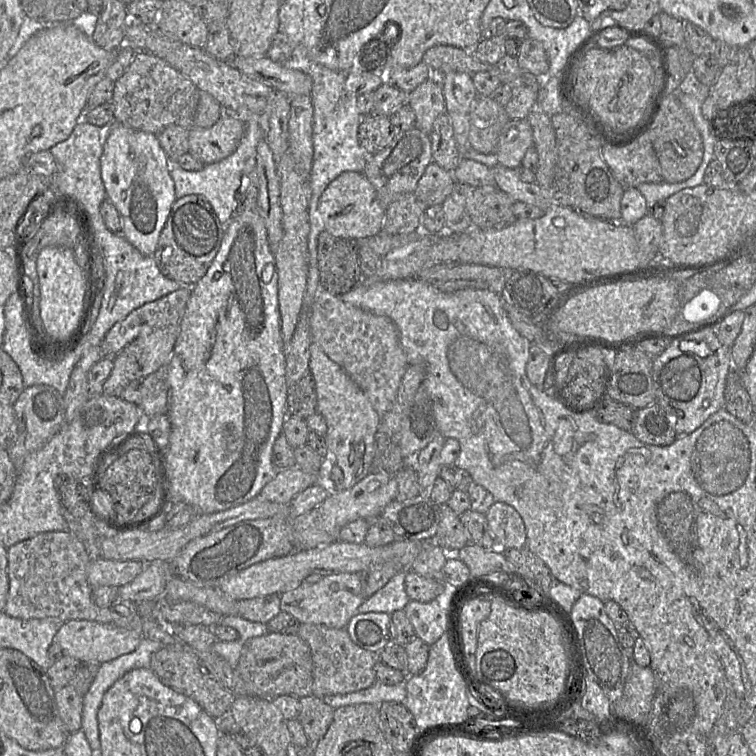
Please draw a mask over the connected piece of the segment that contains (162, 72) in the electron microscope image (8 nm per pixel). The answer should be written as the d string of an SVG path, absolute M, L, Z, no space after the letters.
M137 51L129 67L114 82L112 102L114 120L124 126L158 134L169 125L191 128L197 109L200 90L163 59Z

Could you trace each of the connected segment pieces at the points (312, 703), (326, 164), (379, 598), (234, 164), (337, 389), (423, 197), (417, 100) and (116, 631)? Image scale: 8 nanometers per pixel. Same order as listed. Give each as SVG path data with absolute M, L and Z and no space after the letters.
M310 695L300 699L301 711L298 716L310 743L318 743L328 731L334 711L322 699Z
M305 54L292 55L285 64L292 69L308 74L313 81L311 98L313 103L313 164L309 176L311 197L309 201L310 233L308 236L308 277L304 294L305 306L311 306L320 290L317 259L317 242L324 230L321 215L318 212L320 197L327 186L345 171L364 172L371 154L364 149L358 138L361 114L357 107L357 97L345 94L346 73L329 69Z
M401 570L394 575L384 587L371 597L366 598L358 608L357 614L368 612L384 612L391 615L398 610L404 610L410 598L405 590L405 576L407 571Z
M237 110L231 113L243 121L245 132L237 149L230 156L207 164L203 169L197 171L188 171L177 164L170 164L170 176L174 181L176 199L190 194L203 196L210 203L223 225L227 225L232 220L243 176L255 171L257 146L265 138L268 130L267 114L257 115L249 110Z
M314 341L310 345L309 372L315 381L316 410L327 424L325 437L329 456L343 471L342 488L351 488L376 468L376 433L380 415L364 392Z
M432 161L420 178L414 194L423 207L442 205L455 187L452 173Z
M428 79L408 94L408 103L416 114L416 127L430 134L435 120L446 112L443 86Z
M69 620L63 622L54 636L54 641L62 648L64 655L80 662L105 663L134 651L143 636L141 631L90 620Z

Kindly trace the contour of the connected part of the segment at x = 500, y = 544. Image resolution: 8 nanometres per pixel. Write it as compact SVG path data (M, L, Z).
M494 502L486 513L496 547L500 550L527 547L526 529L519 513L504 502Z

